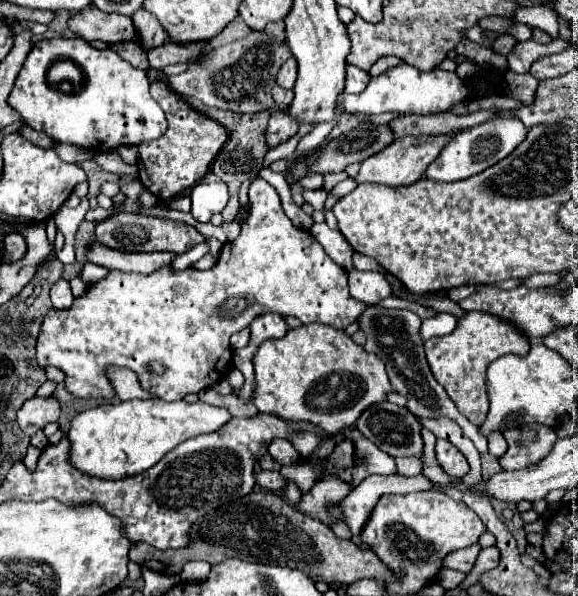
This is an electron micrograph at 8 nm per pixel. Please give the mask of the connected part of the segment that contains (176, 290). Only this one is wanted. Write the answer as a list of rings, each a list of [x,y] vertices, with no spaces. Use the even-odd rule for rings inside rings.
[[[254,178],[252,184],[250,184],[250,190],[248,190],[248,196],[250,196],[250,214],[248,218],[242,222],[242,232],[240,236],[234,240],[234,242],[228,242],[222,246],[220,250],[220,258],[216,262],[214,268],[210,270],[196,270],[196,268],[186,268],[186,270],[172,270],[172,266],[164,266],[164,270],[156,270],[156,274],[132,274],[132,272],[120,272],[120,270],[108,270],[108,276],[98,280],[96,284],[92,284],[82,296],[74,298],[74,304],[68,308],[68,310],[48,310],[42,326],[40,326],[40,334],[38,334],[38,340],[36,340],[36,362],[46,368],[46,366],[56,366],[60,368],[66,378],[64,378],[64,386],[66,390],[76,396],[76,398],[98,398],[98,400],[110,400],[116,396],[108,376],[106,376],[106,370],[110,366],[120,366],[120,368],[130,368],[132,372],[136,372],[138,380],[140,380],[140,386],[152,394],[156,394],[160,400],[166,400],[166,402],[174,402],[174,400],[182,400],[186,394],[198,394],[200,390],[204,388],[210,388],[212,384],[216,384],[218,380],[222,380],[226,374],[228,374],[228,366],[232,362],[232,352],[230,352],[230,336],[242,328],[246,328],[256,316],[260,314],[266,314],[266,312],[276,312],[280,316],[296,316],[302,324],[312,324],[312,322],[320,322],[320,324],[328,324],[332,328],[338,328],[338,330],[344,330],[348,324],[356,322],[356,318],[362,314],[364,310],[364,302],[356,302],[356,298],[352,298],[348,294],[348,282],[346,282],[346,270],[340,268],[326,252],[324,248],[316,242],[316,238],[308,232],[308,230],[302,230],[302,228],[296,228],[288,216],[284,214],[282,210],[282,202],[280,202],[280,196],[276,192],[274,186],[270,186],[266,180],[262,178]],[[150,362],[160,362],[164,366],[164,372],[162,374],[152,374],[148,370],[148,364]]]

